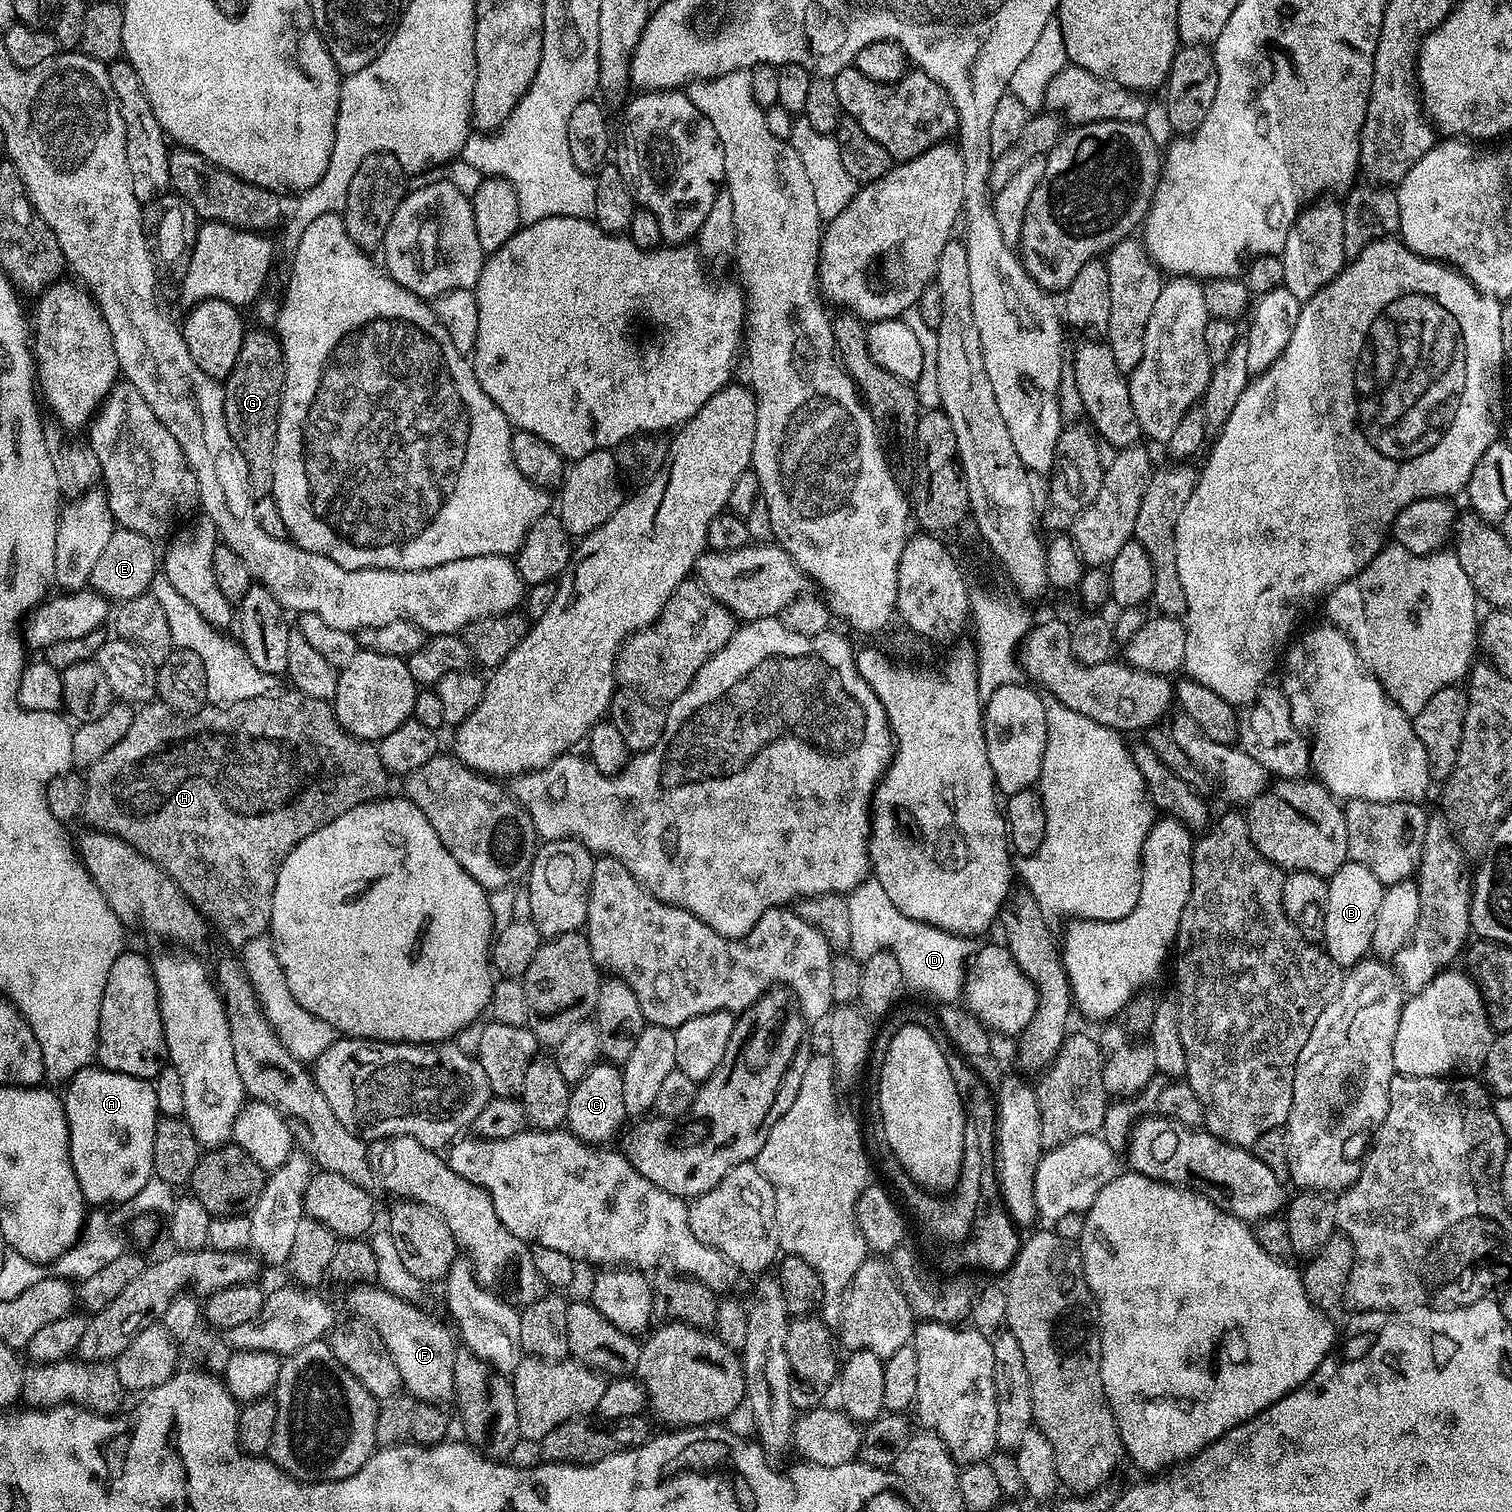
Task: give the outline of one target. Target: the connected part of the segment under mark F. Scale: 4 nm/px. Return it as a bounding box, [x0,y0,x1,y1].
[348,1282,458,1404]

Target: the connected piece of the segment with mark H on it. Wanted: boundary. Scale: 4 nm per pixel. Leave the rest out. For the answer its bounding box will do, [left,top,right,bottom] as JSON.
[83,690,390,950]

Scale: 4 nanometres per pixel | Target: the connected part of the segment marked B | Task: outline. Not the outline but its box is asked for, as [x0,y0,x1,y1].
[1322,862,1385,970]

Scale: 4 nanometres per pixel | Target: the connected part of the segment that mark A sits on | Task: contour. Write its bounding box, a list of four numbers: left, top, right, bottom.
[62,1066,158,1206]

